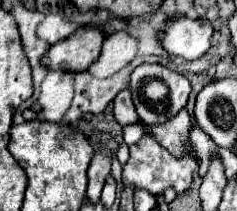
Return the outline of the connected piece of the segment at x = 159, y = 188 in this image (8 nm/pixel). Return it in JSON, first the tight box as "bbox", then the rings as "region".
{"bbox":[122,135,198,195],"region":[[[144,135],[138,143],[130,145],[130,159],[122,167],[122,183],[124,187],[144,189],[150,195],[162,195],[166,189],[174,189],[176,195],[182,195],[186,189],[192,187],[194,171],[198,169],[196,157],[186,153],[182,159],[174,159],[174,155],[154,139],[154,135]]]}

